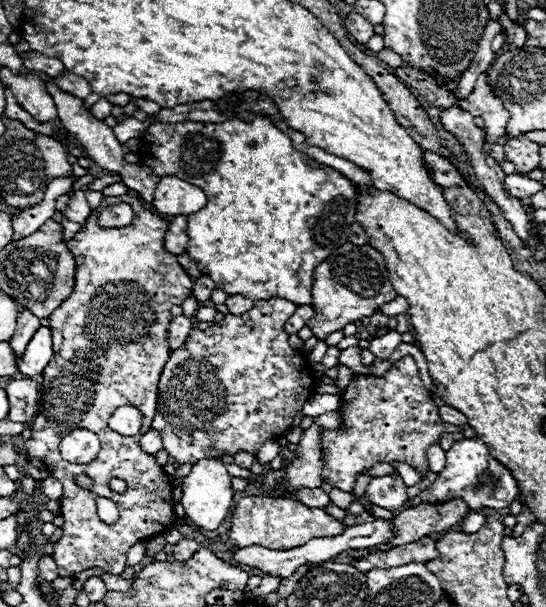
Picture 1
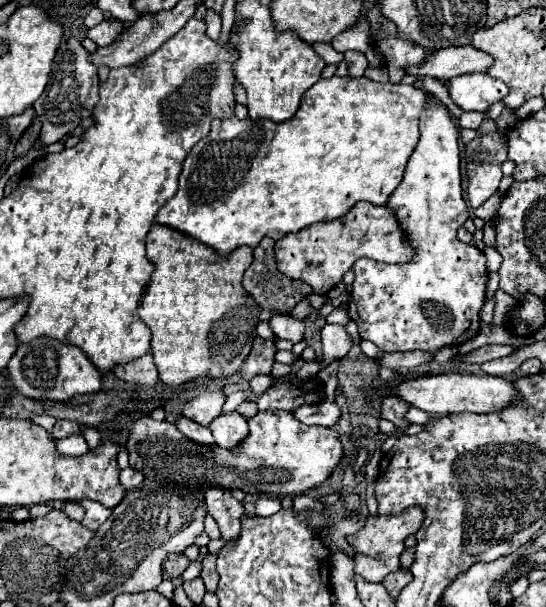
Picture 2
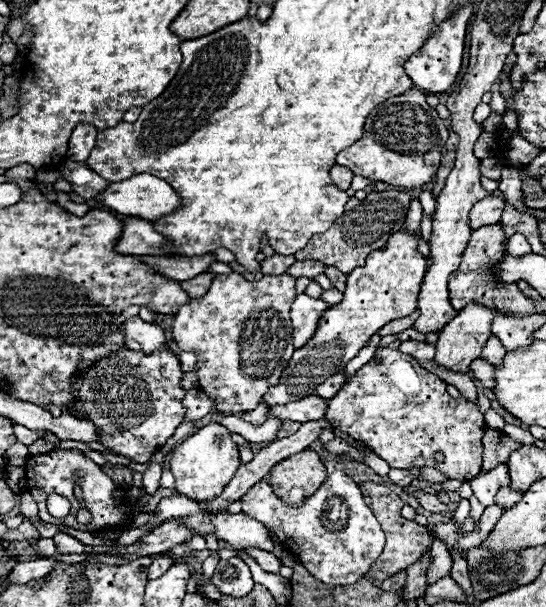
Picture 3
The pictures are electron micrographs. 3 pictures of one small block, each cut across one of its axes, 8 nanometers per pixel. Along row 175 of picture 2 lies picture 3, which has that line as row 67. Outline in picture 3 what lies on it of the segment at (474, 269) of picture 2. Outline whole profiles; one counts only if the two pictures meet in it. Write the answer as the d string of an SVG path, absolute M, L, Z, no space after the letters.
M472 4L466 8L460 8L444 24L438 26L438 30L432 34L432 38L426 42L424 48L420 48L412 58L408 58L408 62L404 64L404 70L412 78L416 88L438 94L438 92L446 92L454 84L462 66L466 28L468 28L470 16L472 16Z

